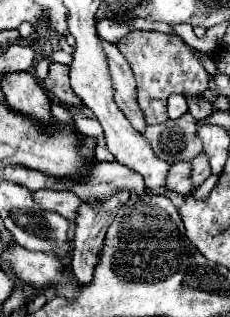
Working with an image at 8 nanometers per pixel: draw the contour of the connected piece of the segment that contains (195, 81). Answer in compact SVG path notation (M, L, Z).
M135 30L117 42L119 52L127 58L135 80L137 80L137 100L149 124L161 124L167 116L167 98L171 94L197 94L203 96L209 90L209 74L205 72L199 52L193 50L177 34L145 32Z

